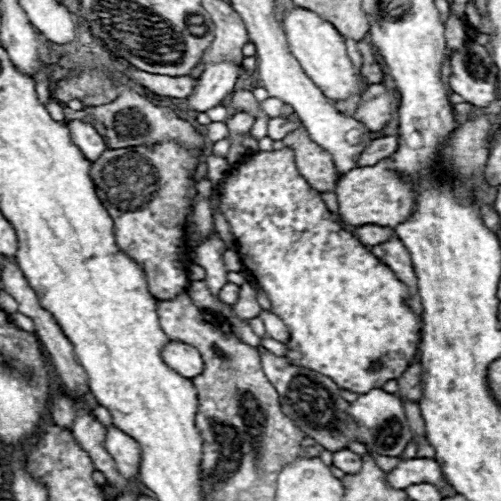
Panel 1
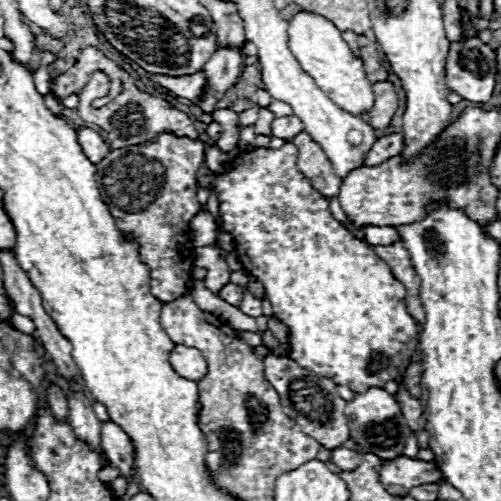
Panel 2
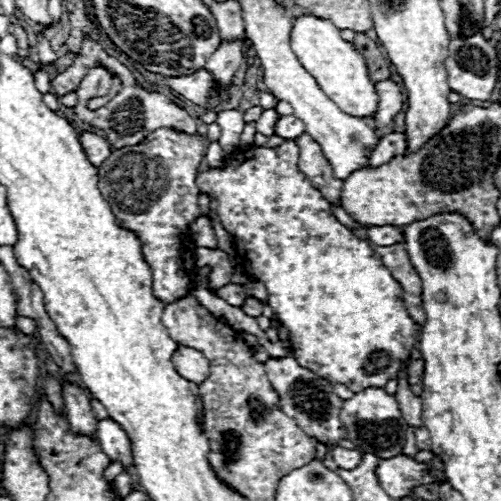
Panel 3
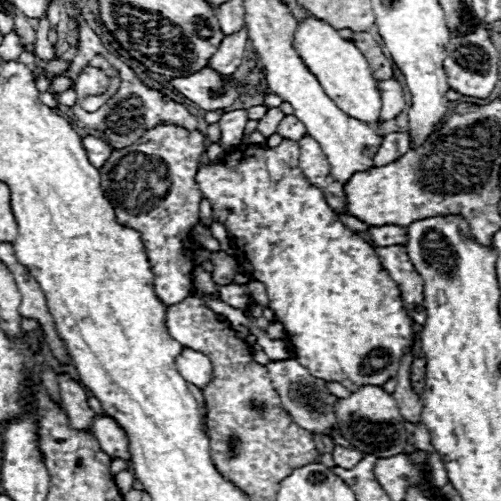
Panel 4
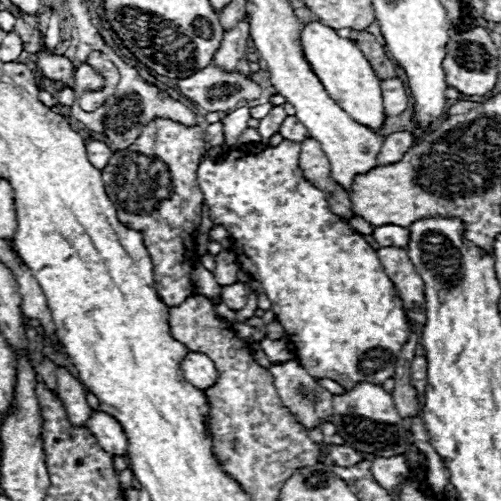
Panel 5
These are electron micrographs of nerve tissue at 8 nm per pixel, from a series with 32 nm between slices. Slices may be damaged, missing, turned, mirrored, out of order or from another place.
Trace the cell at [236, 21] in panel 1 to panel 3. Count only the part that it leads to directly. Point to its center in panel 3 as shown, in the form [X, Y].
[230, 23]

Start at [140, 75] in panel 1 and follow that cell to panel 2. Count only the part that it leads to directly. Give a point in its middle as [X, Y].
[190, 88]

